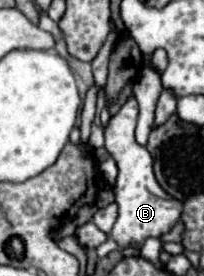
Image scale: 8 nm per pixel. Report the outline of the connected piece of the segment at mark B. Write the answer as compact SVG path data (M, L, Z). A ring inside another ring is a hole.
M129 98L125 106L109 120L105 128L105 148L111 154L111 158L117 164L117 182L113 186L115 202L119 206L119 216L113 226L111 238L117 242L117 246L123 248L141 248L147 238L161 238L163 234L171 232L177 220L181 218L183 204L169 196L153 174L153 158L147 152L145 146L137 144L135 140L135 124L137 124L137 104L135 98Z

